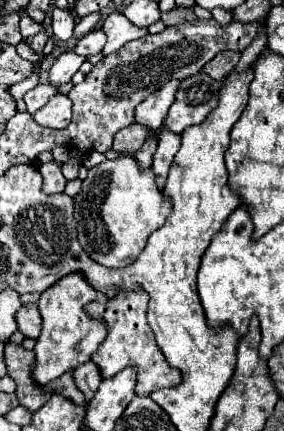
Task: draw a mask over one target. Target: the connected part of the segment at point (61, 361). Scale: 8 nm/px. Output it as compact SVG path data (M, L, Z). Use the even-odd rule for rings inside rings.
M79 271L73 275L67 275L65 279L59 279L53 287L41 293L39 311L43 317L43 329L33 349L37 357L33 379L39 385L57 379L65 371L79 367L81 363L87 363L93 351L97 351L97 347L105 341L105 335L107 335L105 321L95 319L85 311L85 305L89 301L107 301L107 297L101 295L99 291L93 291L89 281L85 281L85 277Z

